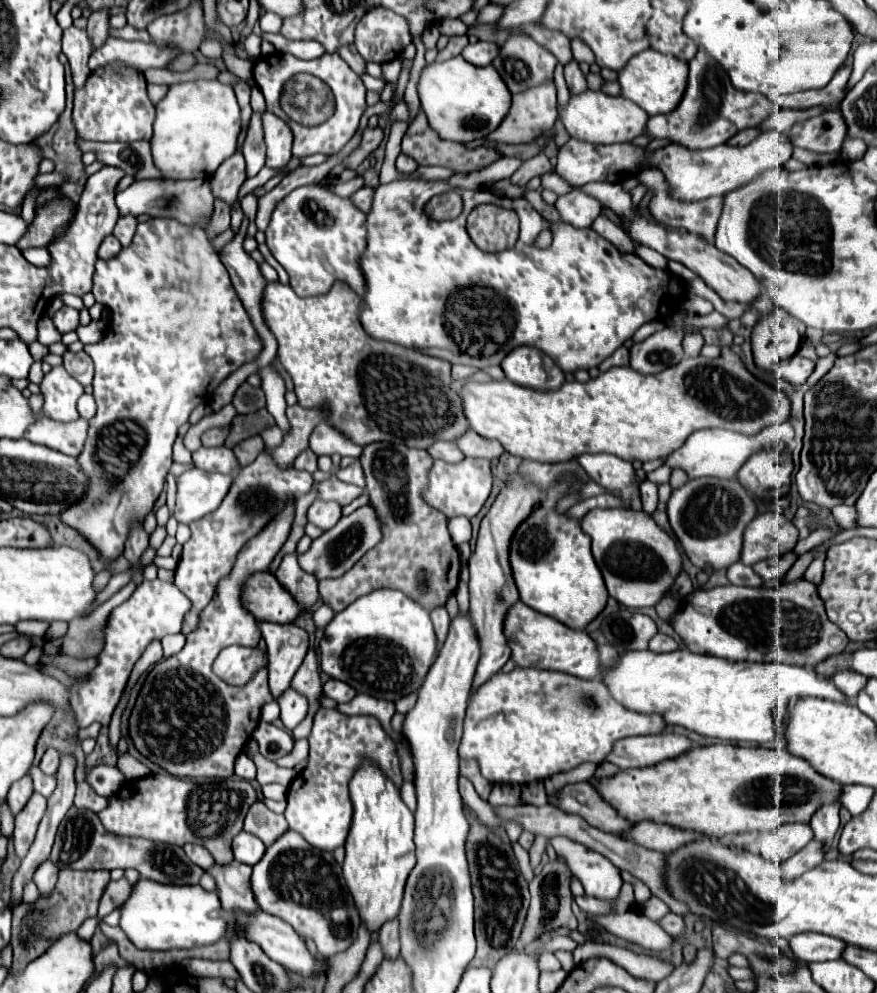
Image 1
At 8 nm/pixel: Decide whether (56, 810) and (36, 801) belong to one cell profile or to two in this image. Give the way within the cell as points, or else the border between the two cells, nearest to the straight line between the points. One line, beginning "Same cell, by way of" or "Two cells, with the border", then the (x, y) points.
Two cells, with the border (21, 861), (26, 857), (34, 843), (39, 821), (46, 811), (47, 797)

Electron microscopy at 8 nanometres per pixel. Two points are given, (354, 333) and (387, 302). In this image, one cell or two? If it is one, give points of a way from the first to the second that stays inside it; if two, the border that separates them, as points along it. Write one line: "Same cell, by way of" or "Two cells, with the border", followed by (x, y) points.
Two cells, with the border (361, 297), (363, 305), (361, 305), (360, 320), (364, 330), (372, 338), (415, 348), (424, 354), (429, 354), (443, 360)

